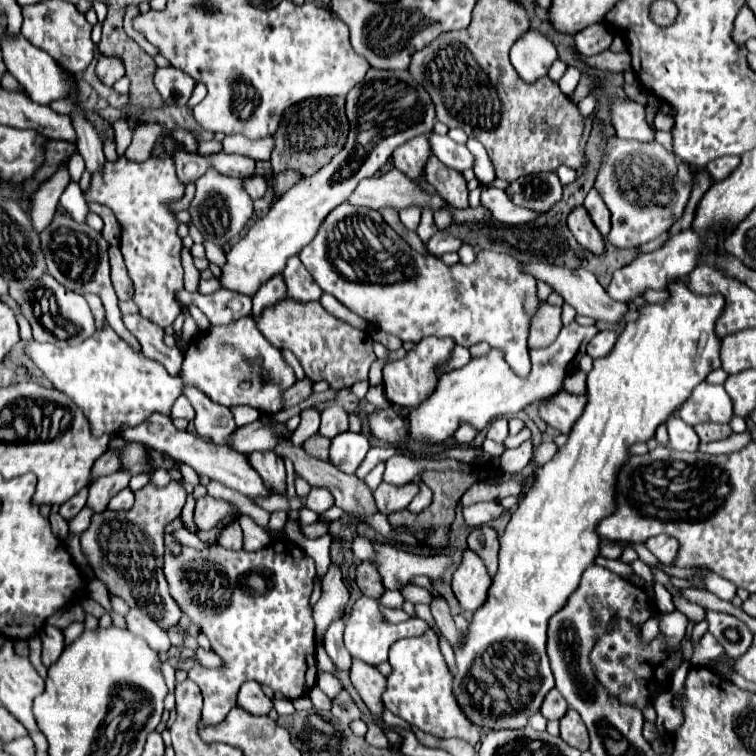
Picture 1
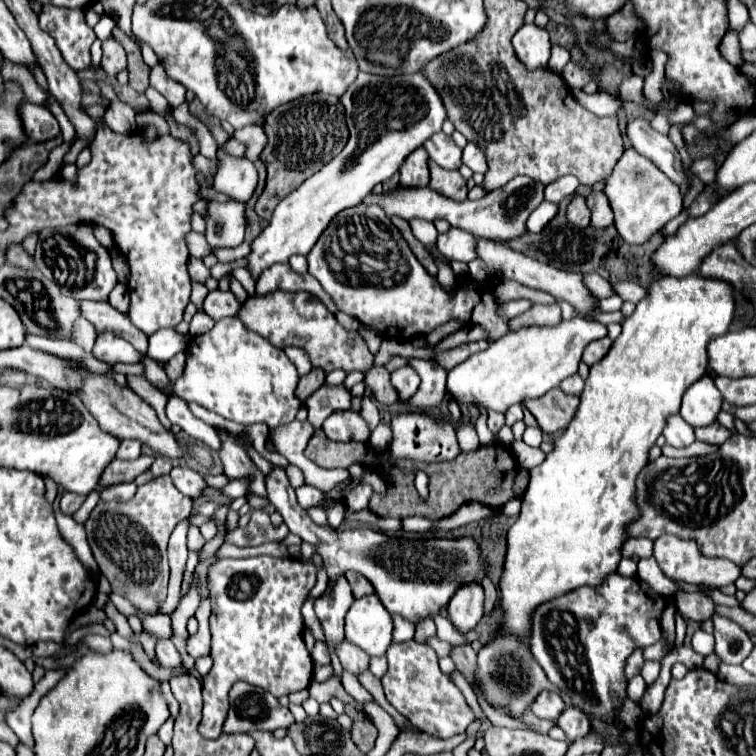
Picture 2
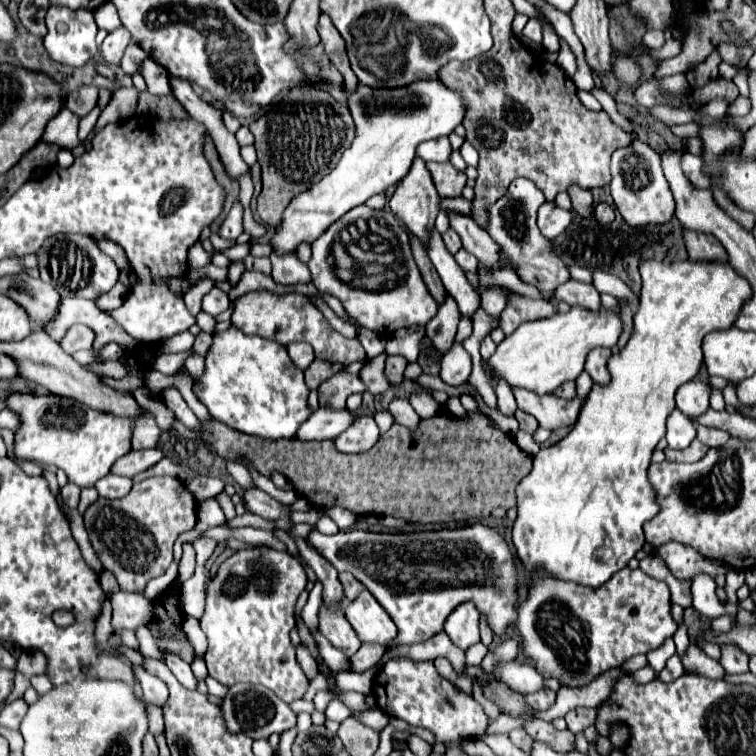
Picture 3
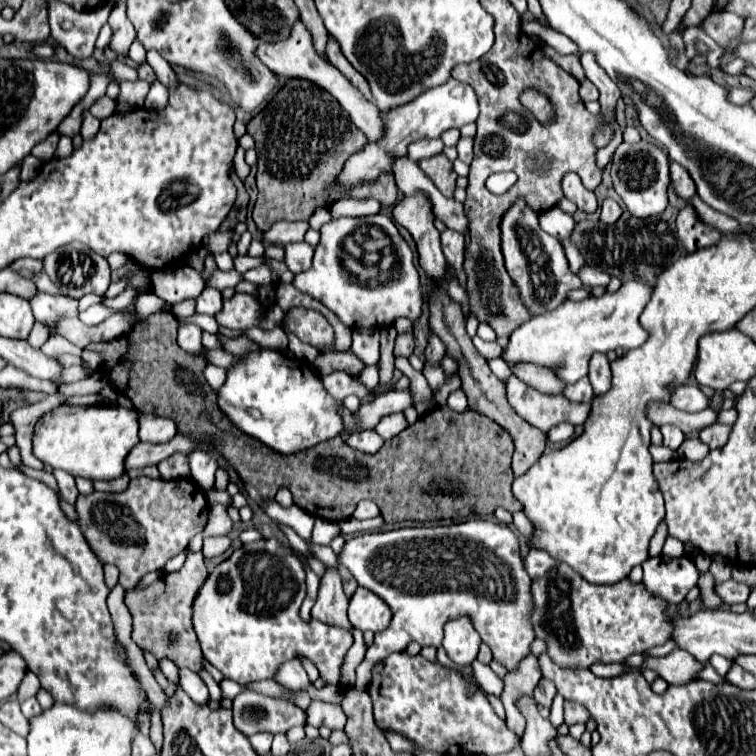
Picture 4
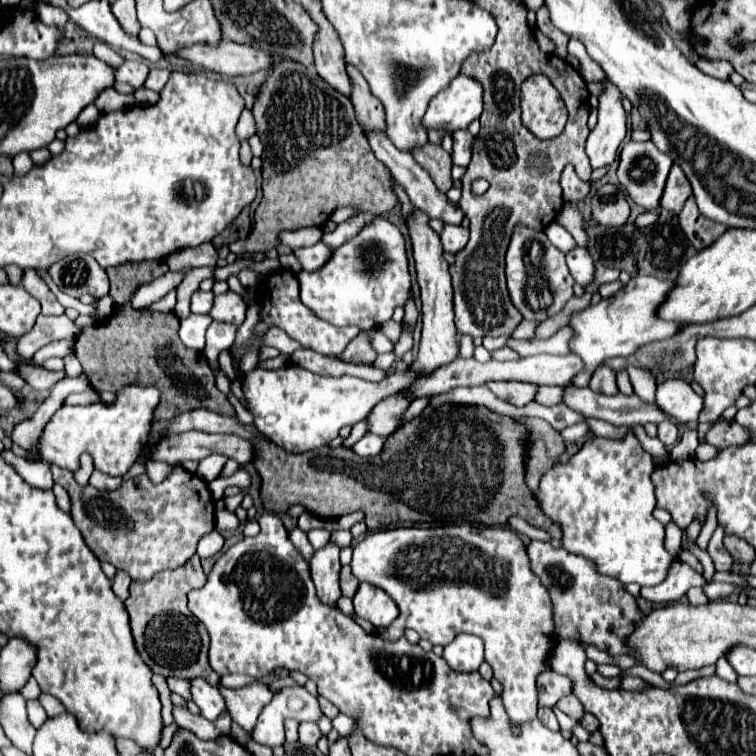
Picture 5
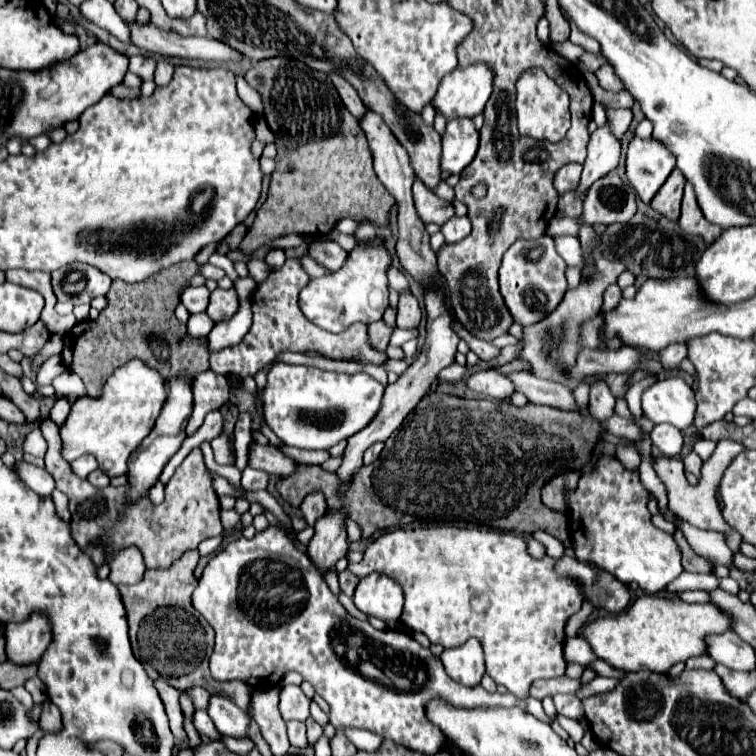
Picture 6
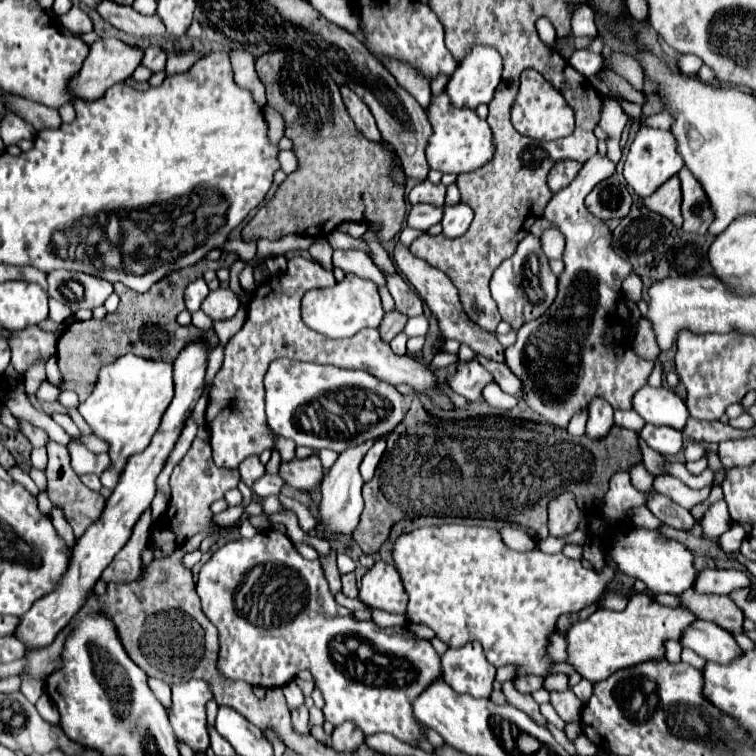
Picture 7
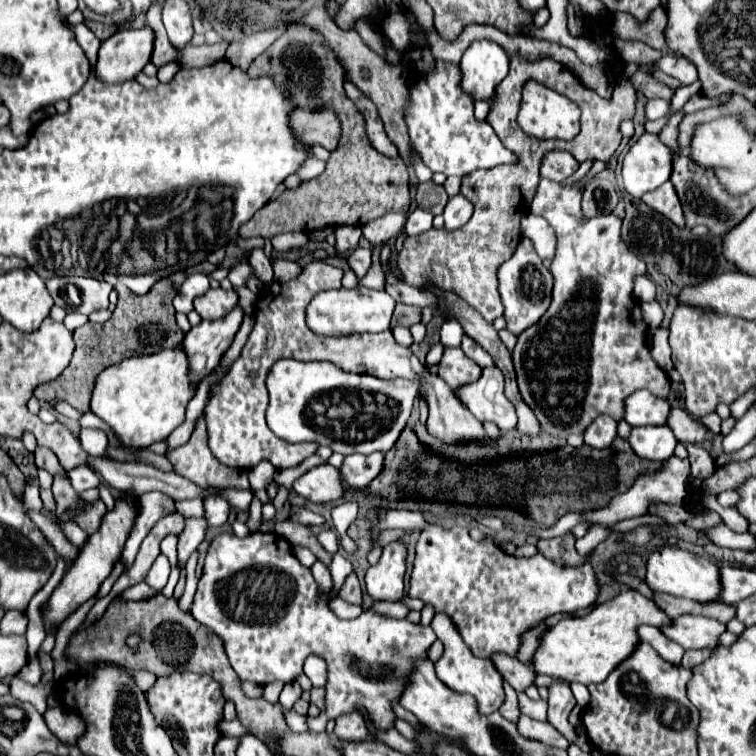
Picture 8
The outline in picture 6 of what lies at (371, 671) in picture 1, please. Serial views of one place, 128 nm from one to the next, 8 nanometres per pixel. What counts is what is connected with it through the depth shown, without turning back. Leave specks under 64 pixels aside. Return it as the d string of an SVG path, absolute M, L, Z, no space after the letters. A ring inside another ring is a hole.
M344 510L324 514L314 524L314 538L308 544L308 556L316 564L316 570L326 576L336 570L336 562L346 556L348 536L344 528Z

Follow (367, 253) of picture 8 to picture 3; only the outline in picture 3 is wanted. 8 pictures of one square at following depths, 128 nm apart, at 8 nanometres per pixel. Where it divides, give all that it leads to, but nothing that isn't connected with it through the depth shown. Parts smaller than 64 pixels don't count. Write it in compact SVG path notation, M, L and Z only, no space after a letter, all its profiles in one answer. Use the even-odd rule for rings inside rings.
M270 254L270 260L272 260L272 280L276 284L294 286L294 284L310 284L312 282L308 266L300 264L300 260L296 260L296 254L292 254L292 256Z

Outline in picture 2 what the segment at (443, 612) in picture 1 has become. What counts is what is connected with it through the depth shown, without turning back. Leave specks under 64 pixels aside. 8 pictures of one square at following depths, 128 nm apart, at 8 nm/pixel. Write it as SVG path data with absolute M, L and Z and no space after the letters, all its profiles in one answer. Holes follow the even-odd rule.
M470 644L452 646L450 658L452 658L452 662L456 664L456 668L466 676L466 680L470 682L470 678L472 678L472 668L476 668L476 652L472 650L472 646L470 646Z

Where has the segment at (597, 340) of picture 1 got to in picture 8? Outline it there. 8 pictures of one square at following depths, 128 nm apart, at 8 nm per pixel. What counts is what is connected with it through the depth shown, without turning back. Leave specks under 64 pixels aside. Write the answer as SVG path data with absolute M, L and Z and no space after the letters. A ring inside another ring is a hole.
M600 414L588 428L584 434L584 442L588 446L594 448L606 448L608 444L612 444L614 436L616 436L616 420L610 418L608 414Z

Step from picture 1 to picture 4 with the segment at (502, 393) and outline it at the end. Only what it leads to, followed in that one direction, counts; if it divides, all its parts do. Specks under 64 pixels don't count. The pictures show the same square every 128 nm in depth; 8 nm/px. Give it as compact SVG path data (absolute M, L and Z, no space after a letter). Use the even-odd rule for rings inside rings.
M630 280L624 282L614 294L604 294L600 298L590 296L580 302L566 300L556 310L538 314L526 324L518 326L512 332L508 346L502 350L502 360L514 366L522 362L546 366L546 360L560 360L556 376L566 384L574 384L588 374L588 360L594 352L608 352L618 348L632 350L640 348L648 340L648 332L644 332L640 326L638 316L650 300L650 294L652 286Z

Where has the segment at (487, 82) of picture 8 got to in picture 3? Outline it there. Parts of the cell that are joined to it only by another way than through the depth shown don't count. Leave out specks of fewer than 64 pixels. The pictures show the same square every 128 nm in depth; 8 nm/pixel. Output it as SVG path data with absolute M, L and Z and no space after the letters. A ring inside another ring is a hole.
M438 78L416 80L400 88L370 88L358 84L348 94L348 108L356 124L356 138L336 168L308 190L298 192L282 212L282 220L270 238L272 252L278 256L292 254L302 242L312 244L342 214L398 184L408 174L418 144L450 134L466 112L460 96Z

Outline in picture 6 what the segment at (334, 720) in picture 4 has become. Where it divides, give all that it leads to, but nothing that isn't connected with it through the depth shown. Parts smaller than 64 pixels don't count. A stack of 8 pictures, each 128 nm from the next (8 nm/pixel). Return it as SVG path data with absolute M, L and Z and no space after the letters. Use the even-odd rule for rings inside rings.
M284 686L280 692L280 714L282 720L306 720L310 716L310 698L300 686ZM340 728L344 734L346 734L346 738L358 748L358 750L368 750L368 752L372 752L372 750L376 750L380 744L382 744L382 736L374 736L372 732L368 732L368 730L360 730L360 728Z

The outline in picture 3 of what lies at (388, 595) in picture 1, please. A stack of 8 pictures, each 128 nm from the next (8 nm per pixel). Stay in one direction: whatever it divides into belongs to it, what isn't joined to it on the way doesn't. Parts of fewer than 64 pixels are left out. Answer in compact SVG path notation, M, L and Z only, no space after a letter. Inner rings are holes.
M372 666L362 674L356 674L356 672L338 674L338 684L342 690L354 690L354 692L368 694L372 690L372 682L378 676L378 672L380 672L380 666Z

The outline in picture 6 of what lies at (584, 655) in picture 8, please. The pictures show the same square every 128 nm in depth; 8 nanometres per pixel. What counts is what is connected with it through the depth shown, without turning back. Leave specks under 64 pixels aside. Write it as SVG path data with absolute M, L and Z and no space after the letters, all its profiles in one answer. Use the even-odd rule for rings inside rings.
M640 596L626 612L598 618L584 628L584 638L592 644L600 660L626 672L650 670L666 674L674 664L696 656L706 656L706 636L732 630L732 616L716 604L686 604L678 596Z

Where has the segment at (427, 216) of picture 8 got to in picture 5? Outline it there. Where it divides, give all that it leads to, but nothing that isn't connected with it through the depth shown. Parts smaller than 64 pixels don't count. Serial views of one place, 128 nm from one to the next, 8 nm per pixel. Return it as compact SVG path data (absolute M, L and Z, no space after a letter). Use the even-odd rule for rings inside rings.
M368 130L368 132L366 132L366 138L368 138L370 148L372 148L372 152L376 154L376 158L390 168L392 178L404 188L404 192L408 194L408 198L412 200L412 204L414 204L416 208L424 210L430 218L440 218L440 220L444 220L444 224L460 224L460 222L462 222L462 218L464 218L462 210L460 210L456 204L452 204L452 202L448 200L448 196L442 194L442 192L436 188L436 184L432 182L430 174L424 172L424 168L420 168L418 162L416 162L408 152L398 150L398 148L392 144L392 140L388 140L388 134L386 134L386 132L382 132L382 130Z

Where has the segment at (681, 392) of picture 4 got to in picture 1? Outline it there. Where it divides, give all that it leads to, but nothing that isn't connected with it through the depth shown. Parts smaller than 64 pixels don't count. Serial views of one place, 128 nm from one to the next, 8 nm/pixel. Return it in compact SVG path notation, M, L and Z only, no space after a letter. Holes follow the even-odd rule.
M702 382L694 388L692 396L682 404L678 414L690 426L696 426L698 422L730 424L734 416L734 406L724 386ZM698 414L700 414L700 420L698 420Z

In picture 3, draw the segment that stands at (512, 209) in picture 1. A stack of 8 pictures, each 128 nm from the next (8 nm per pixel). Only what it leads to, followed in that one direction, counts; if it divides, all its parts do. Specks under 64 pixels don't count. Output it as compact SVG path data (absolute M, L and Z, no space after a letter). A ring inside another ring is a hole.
M544 202L544 206L540 206L538 212L538 228L542 232L542 236L546 238L554 238L558 234L562 234L566 230L566 226L570 224L572 214L564 208L560 208L556 202Z

